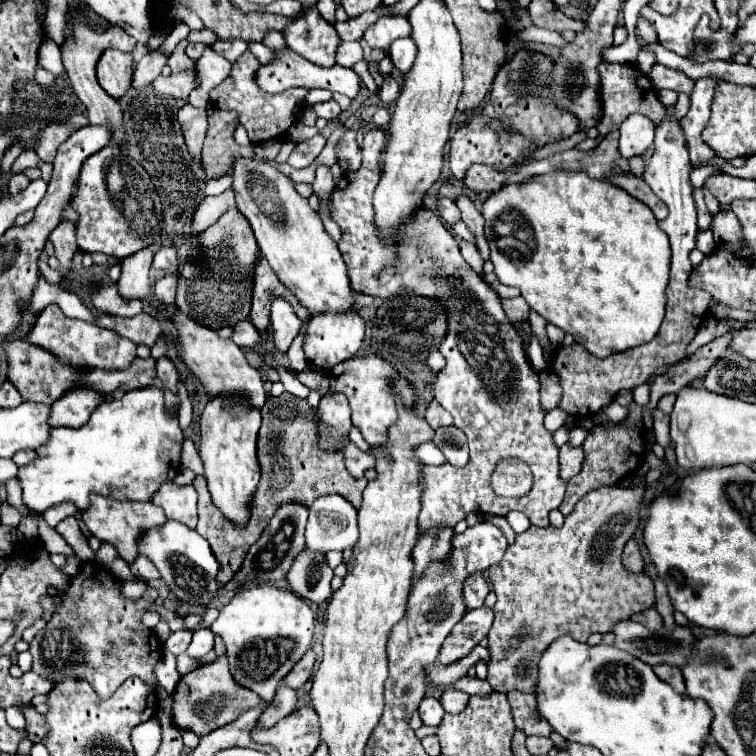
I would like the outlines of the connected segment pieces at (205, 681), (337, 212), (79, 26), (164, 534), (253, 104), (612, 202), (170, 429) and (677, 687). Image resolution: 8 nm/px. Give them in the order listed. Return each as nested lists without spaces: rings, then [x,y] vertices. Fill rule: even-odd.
[[[226,653],[218,655],[212,663],[200,665],[198,669],[184,675],[174,691],[174,699],[176,699],[172,709],[174,723],[180,729],[194,731],[198,737],[214,731],[214,727],[218,729],[222,725],[232,723],[234,719],[238,719],[240,713],[258,707],[262,703],[258,695],[254,695],[254,691],[246,691],[246,687],[234,683],[234,677],[230,675],[230,663],[226,661]]]
[[[380,127],[366,131],[360,169],[344,173],[334,187],[330,207],[332,219],[342,231],[338,249],[356,293],[382,299],[414,293],[442,303],[448,317],[448,329],[440,343],[446,367],[438,373],[434,397],[452,413],[454,423],[466,433],[470,445],[470,461],[464,467],[446,463],[438,467],[422,465],[420,533],[430,531],[430,527],[442,527],[442,523],[458,523],[470,511],[484,517],[520,511],[532,525],[548,527],[548,513],[562,503],[566,483],[558,475],[558,447],[542,423],[546,411],[540,407],[538,375],[528,365],[522,339],[506,317],[500,295],[464,261],[456,239],[432,209],[422,205],[422,211],[414,215],[414,223],[406,227],[406,239],[398,247],[386,247],[374,235],[372,195],[382,177],[382,147],[386,147],[386,131]],[[512,457],[528,463],[534,473],[534,485],[530,493],[508,499],[492,493],[490,479],[498,461]]]
[[[68,13],[66,19],[70,19],[74,23],[74,35],[72,39],[66,39],[62,43],[62,59],[64,59],[64,67],[66,67],[66,73],[72,81],[72,87],[78,95],[78,99],[86,105],[88,109],[88,121],[90,123],[106,123],[114,129],[114,141],[120,145],[124,141],[124,125],[122,125],[122,109],[118,105],[118,101],[114,97],[110,97],[106,91],[99,85],[96,77],[96,63],[102,55],[102,51],[114,47],[114,49],[120,49],[120,51],[134,51],[136,47],[136,39],[126,35],[126,31],[122,31],[120,27],[108,27],[106,31],[98,31],[86,23],[76,23],[76,19]]]
[[[166,521],[162,527],[144,531],[138,537],[138,553],[148,557],[156,565],[162,581],[170,587],[170,591],[180,601],[186,601],[192,605],[208,605],[218,595],[216,573],[218,573],[220,565],[218,565],[216,557],[212,555],[210,545],[202,539],[202,535],[198,535],[198,531],[194,531],[182,523]],[[174,557],[176,557],[176,575],[174,575],[174,565],[172,565]]]
[[[244,53],[240,59],[236,59],[232,63],[232,71],[228,75],[226,81],[222,81],[220,85],[216,85],[210,91],[210,101],[218,107],[218,109],[226,109],[226,111],[236,111],[240,123],[246,127],[250,139],[254,143],[264,141],[264,139],[274,139],[274,137],[284,137],[288,127],[298,119],[302,107],[304,107],[304,97],[306,97],[306,89],[286,89],[279,94],[270,94],[260,91],[254,83],[254,73],[258,67],[258,59],[252,53]]]
[[[562,169],[535,175],[524,183],[510,183],[494,191],[482,203],[482,215],[486,219],[486,239],[490,243],[496,277],[504,285],[518,287],[530,309],[540,313],[548,323],[560,327],[564,333],[570,333],[576,343],[584,345],[592,355],[608,357],[612,353],[638,347],[656,335],[664,319],[670,245],[668,235],[660,231],[648,205],[624,193],[620,187],[614,187],[608,179],[590,179],[586,171]],[[508,211],[518,211],[522,219],[528,219],[530,235],[534,235],[532,241],[514,245],[504,237],[498,237],[494,221]]]
[[[150,385],[142,389],[128,391],[122,399],[112,399],[96,407],[92,417],[84,427],[56,427],[50,433],[50,441],[40,447],[36,453],[36,461],[26,467],[20,467],[18,477],[22,481],[22,497],[24,505],[32,511],[44,513],[48,507],[58,505],[62,501],[74,501],[80,511],[88,507],[88,493],[112,495],[120,501],[150,501],[150,497],[158,491],[158,487],[174,479],[180,471],[180,453],[182,453],[184,431],[178,425],[176,411],[166,411],[164,393],[160,387]]]
[[[658,665],[654,667],[654,673],[664,681],[668,683],[676,693],[686,693],[686,687],[684,687],[684,677],[682,677],[682,671],[678,671],[678,667],[670,667],[670,665]]]

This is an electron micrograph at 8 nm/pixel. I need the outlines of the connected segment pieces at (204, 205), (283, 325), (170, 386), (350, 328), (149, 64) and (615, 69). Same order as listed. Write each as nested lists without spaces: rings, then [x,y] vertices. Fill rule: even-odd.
[[[227,189],[217,196],[208,196],[201,200],[194,216],[192,233],[196,235],[214,224],[230,208],[236,207],[232,189]]]
[[[282,295],[274,297],[272,311],[270,311],[270,333],[278,351],[288,351],[292,339],[300,331],[300,323],[302,321],[294,313],[288,299]]]
[[[162,357],[162,359],[156,361],[156,377],[158,377],[158,381],[162,383],[164,389],[168,389],[168,391],[172,391],[172,393],[178,395],[178,385],[182,381],[182,373],[174,365],[172,359]]]
[[[356,309],[342,311],[342,313],[326,311],[310,319],[310,325],[306,329],[306,339],[304,339],[304,353],[312,365],[330,371],[336,363],[350,359],[360,349],[362,339],[364,339],[364,319],[360,311]]]
[[[150,53],[146,57],[142,57],[142,61],[136,65],[134,69],[134,77],[132,77],[132,89],[144,89],[146,85],[150,85],[162,71],[162,67],[166,65],[166,57],[160,53]]]
[[[598,65],[600,73],[600,103],[602,103],[602,117],[596,123],[598,133],[604,137],[608,131],[618,129],[622,119],[626,119],[630,113],[642,113],[650,117],[654,123],[660,123],[664,115],[664,105],[658,101],[654,87],[650,81],[634,67],[634,65]],[[652,93],[652,103],[646,101],[646,97]]]

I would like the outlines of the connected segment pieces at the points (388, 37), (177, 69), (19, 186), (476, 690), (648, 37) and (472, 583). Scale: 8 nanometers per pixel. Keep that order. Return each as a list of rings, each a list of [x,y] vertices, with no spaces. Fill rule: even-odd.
[[[382,17],[364,31],[364,41],[374,49],[388,49],[394,39],[410,35],[410,21],[406,17]]]
[[[180,41],[174,49],[174,53],[170,55],[168,63],[170,63],[170,71],[176,75],[176,73],[182,73],[182,71],[192,71],[196,67],[196,63],[192,59],[188,59],[186,55],[186,45],[188,41]]]
[[[16,173],[12,175],[7,183],[7,191],[11,195],[16,195],[26,188],[26,185],[30,183],[28,177],[24,177],[22,173]]]
[[[462,677],[460,681],[456,681],[454,685],[450,685],[452,689],[460,689],[468,695],[486,695],[492,693],[494,689],[488,685],[488,681],[482,681],[478,677]]]
[[[638,17],[638,33],[640,33],[640,37],[646,41],[646,43],[654,43],[656,41],[656,33],[654,33],[654,29],[652,29],[652,25],[648,23],[648,19],[644,19],[644,17]]]
[[[476,571],[468,579],[464,579],[462,595],[464,595],[466,609],[474,609],[474,607],[484,605],[484,599],[488,595],[488,583],[486,583],[486,579],[484,579],[484,575],[480,571]]]

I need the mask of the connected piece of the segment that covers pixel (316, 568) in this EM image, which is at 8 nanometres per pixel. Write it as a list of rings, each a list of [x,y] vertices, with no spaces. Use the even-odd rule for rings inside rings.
[[[304,549],[296,559],[292,569],[288,571],[286,579],[290,583],[290,589],[312,603],[326,603],[332,595],[332,581],[334,573],[326,565],[324,555],[312,555],[308,549]]]

